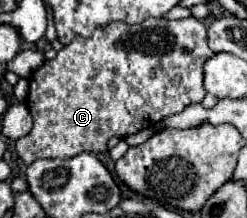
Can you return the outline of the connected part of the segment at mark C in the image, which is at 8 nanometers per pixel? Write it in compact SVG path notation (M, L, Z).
M194 16L184 20L148 18L140 24L108 24L96 28L92 38L76 36L66 44L52 60L46 60L30 76L28 110L34 116L34 126L30 134L18 138L16 152L24 164L32 164L38 158L72 158L80 152L106 152L106 142L112 136L136 134L144 124L158 124L162 118L182 112L186 106L202 102L202 64L214 52L208 48L206 24Z

